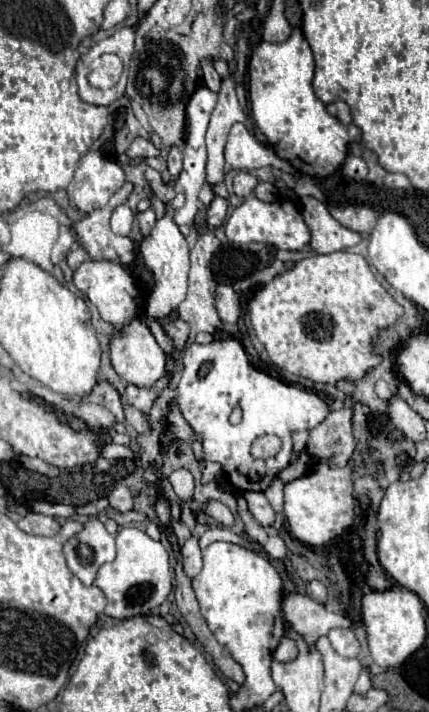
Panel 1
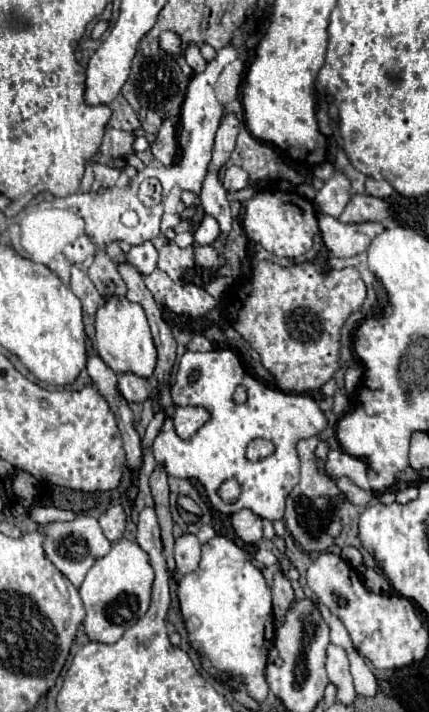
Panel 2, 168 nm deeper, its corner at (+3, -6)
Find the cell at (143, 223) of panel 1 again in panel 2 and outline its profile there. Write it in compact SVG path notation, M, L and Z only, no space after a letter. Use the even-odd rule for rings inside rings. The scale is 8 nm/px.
M148 240L148 242L142 242L138 246L132 246L130 252L126 254L126 260L144 276L144 274L150 274L156 268L158 252L156 252L154 244Z

